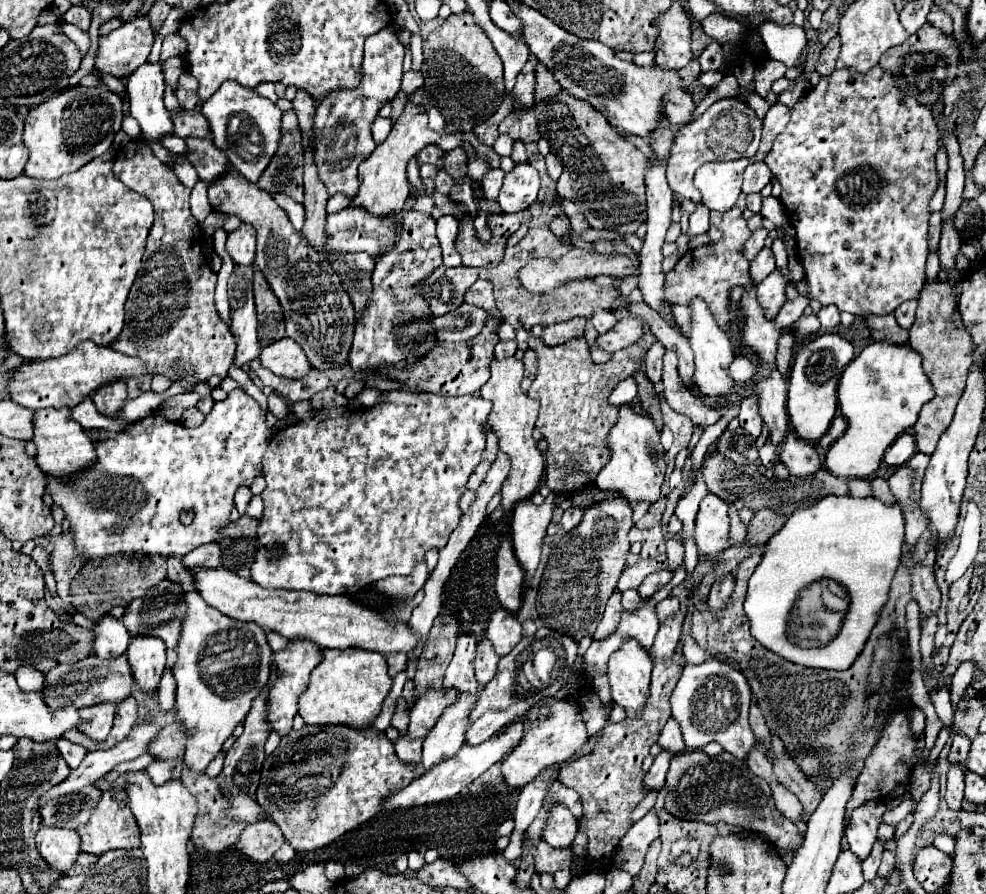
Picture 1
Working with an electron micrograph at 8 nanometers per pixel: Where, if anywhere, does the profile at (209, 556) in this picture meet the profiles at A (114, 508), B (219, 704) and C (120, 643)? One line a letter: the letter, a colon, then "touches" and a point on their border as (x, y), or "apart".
A: touches (197, 546)
B: touches (183, 565)
C: apart

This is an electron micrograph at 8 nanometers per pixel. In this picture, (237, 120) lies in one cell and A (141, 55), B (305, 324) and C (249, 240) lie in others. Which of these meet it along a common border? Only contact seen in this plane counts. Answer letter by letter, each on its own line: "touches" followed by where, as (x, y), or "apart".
A: apart
B: touches (240, 173)
C: apart

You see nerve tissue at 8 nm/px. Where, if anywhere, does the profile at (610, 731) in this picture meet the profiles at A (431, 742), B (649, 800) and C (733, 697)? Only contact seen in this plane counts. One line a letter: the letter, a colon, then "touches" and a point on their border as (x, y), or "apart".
A: apart
B: touches (636, 807)
C: touches (673, 690)

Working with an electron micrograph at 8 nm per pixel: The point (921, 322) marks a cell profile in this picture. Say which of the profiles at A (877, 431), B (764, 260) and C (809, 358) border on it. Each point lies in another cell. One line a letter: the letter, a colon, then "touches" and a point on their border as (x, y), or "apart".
A: touches (927, 379)
B: apart
C: apart

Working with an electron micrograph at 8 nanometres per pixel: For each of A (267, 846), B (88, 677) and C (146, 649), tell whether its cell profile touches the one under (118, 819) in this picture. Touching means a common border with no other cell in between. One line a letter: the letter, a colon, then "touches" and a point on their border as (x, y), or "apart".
A: apart
B: apart
C: apart

